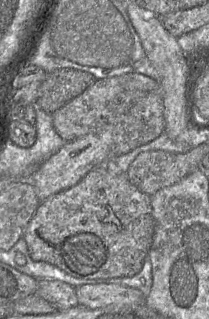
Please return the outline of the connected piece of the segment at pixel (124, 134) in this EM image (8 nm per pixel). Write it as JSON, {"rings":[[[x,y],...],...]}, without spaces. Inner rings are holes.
{"rings":[[[139,73],[99,79],[54,112],[52,118],[54,129],[65,142],[91,133],[109,132],[112,156],[118,156],[151,142],[164,131],[162,89],[156,80]]]}

